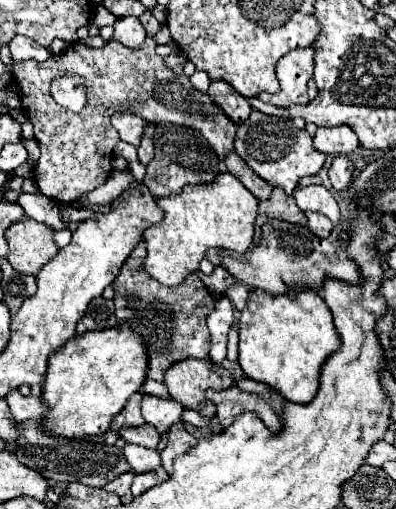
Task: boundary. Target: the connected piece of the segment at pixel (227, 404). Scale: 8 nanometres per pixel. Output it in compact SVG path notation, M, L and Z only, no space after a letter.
M237 385L223 389L223 391L209 389L207 399L211 403L215 403L215 407L217 407L217 419L219 419L221 429L227 429L237 415L247 413L247 411L257 413L257 417L261 417L261 421L273 431L279 429L279 425L281 425L279 417L273 413L273 409L261 397L241 391Z

